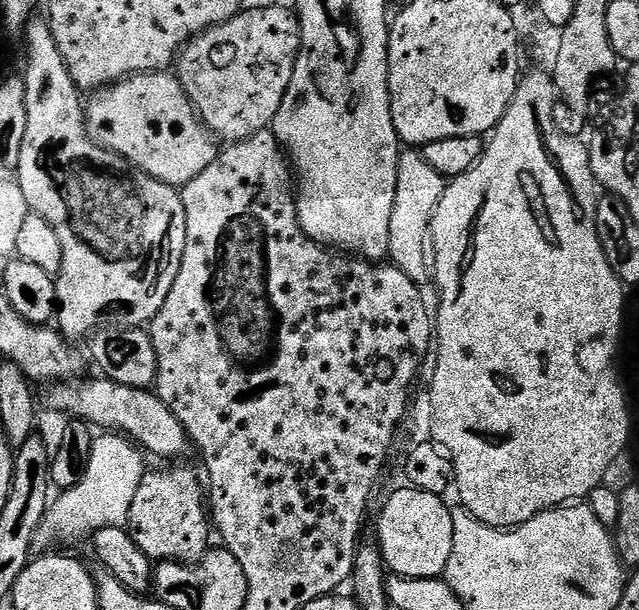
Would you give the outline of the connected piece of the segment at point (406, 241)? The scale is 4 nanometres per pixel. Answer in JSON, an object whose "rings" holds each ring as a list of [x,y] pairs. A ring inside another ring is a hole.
{"rings":[[[406,149],[398,156],[398,180],[396,181],[396,205],[392,209],[392,237],[390,254],[393,266],[399,267],[413,283],[429,284],[432,271],[428,266],[428,236],[430,222],[438,208],[440,197],[446,191],[447,180],[414,149]]]}

